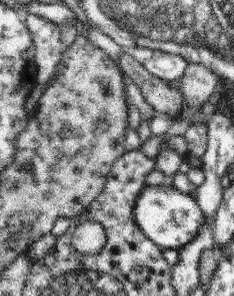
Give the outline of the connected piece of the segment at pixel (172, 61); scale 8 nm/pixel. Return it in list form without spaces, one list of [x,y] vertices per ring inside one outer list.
[[[147,47],[124,48],[123,51],[136,58],[151,74],[166,81],[179,80],[188,61],[182,56]]]

